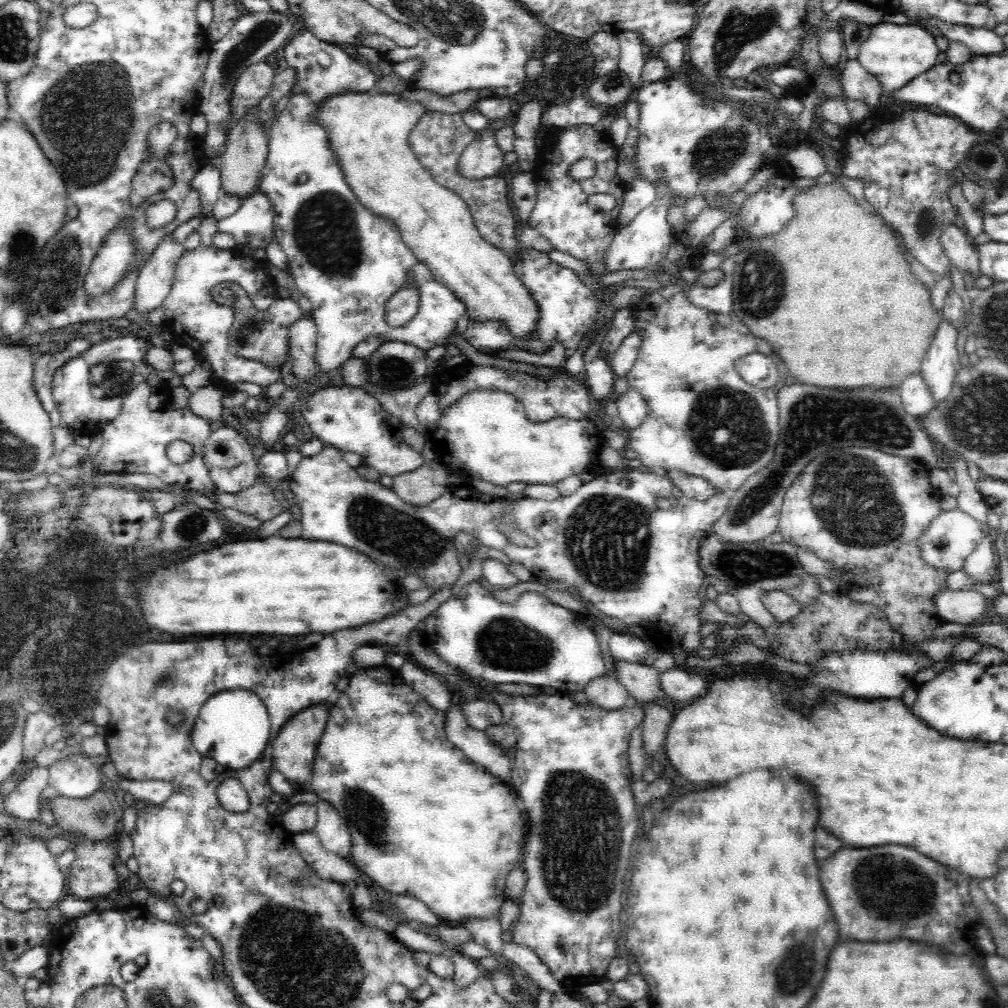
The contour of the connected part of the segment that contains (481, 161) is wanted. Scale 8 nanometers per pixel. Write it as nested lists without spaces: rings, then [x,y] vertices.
[[[484,127],[463,151],[458,163],[458,171],[471,179],[483,179],[498,174],[504,166],[505,153],[499,148],[497,130]]]

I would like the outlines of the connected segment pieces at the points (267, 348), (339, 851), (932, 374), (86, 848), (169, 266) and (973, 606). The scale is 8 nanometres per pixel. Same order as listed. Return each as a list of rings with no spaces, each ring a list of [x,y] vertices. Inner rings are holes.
[[[236,282],[227,283],[227,288],[235,296],[233,303],[234,316],[231,330],[228,334],[227,347],[234,356],[244,357],[246,360],[256,361],[258,364],[270,368],[282,368],[292,360],[290,355],[290,328],[305,315],[300,305],[292,299],[276,299],[276,302],[264,311],[256,310],[246,293],[238,287]]]
[[[319,799],[315,833],[322,846],[338,856],[349,860],[351,836],[338,811],[326,800]]]
[[[942,318],[921,362],[920,373],[928,383],[928,389],[934,393],[934,399],[936,399],[934,404],[950,392],[959,365],[959,355],[956,350],[957,338],[958,327]]]
[[[87,838],[82,844],[75,848],[76,858],[70,864],[66,873],[67,893],[75,895],[80,899],[95,899],[114,892],[118,889],[118,871],[116,865],[119,863],[118,849],[110,842],[94,842]]]
[[[174,231],[160,237],[138,272],[133,300],[136,310],[148,312],[163,304],[172,289],[176,265],[187,251],[186,243],[176,241]]]
[[[943,590],[931,596],[931,604],[936,608],[936,614],[941,622],[956,623],[966,626],[979,616],[985,607],[985,598],[973,590],[951,591]]]

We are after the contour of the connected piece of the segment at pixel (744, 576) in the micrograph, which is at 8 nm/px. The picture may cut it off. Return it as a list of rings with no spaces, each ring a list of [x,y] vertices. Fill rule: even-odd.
[[[714,531],[697,539],[697,562],[705,580],[716,579],[724,583],[725,593],[738,599],[742,612],[761,628],[774,622],[765,609],[760,596],[766,592],[794,590],[808,578],[806,569],[800,563],[797,549],[786,541],[774,543],[771,537],[751,543],[732,543],[720,539]]]

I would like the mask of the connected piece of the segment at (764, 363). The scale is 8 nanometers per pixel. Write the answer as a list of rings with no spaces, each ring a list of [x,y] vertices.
[[[758,351],[736,359],[735,371],[748,386],[758,389],[772,388],[780,378],[778,367],[772,358]]]

